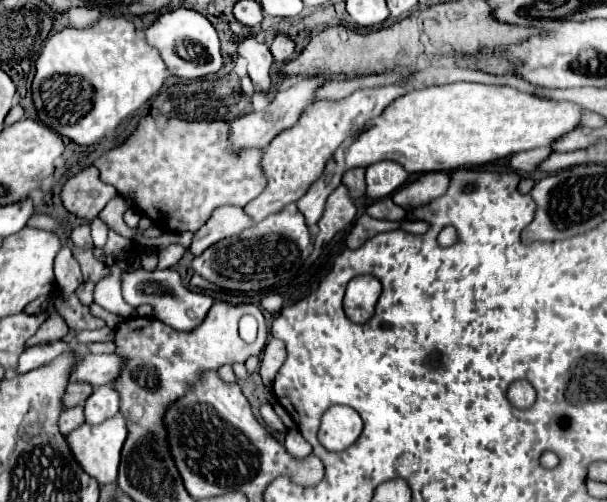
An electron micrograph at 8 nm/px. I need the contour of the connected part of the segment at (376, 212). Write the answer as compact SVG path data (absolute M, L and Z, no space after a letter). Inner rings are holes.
M387 197L387 199L375 201L375 203L367 209L367 215L373 217L373 219L383 219L383 221L401 221L401 219L403 219L403 207L395 205L395 203L391 201L391 197Z

